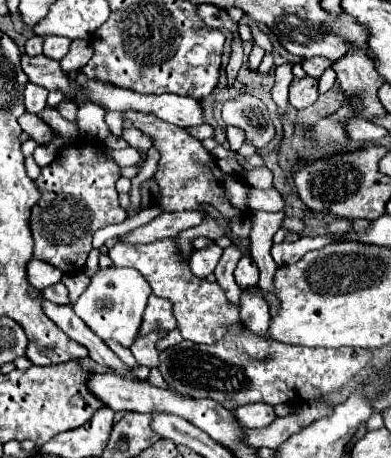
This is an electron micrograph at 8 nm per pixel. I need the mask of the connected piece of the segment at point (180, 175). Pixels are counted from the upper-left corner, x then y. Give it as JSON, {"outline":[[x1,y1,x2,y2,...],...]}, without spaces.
{"outline":[[129,111,129,115,123,117,131,119,137,129,151,135,155,139,153,147,157,147,161,153,159,169,153,179,161,187,159,207,163,211,189,211,189,209,203,211,199,205,209,203,223,213,227,223,233,217,245,213,245,191,249,187,241,183,235,175,223,173,217,167,217,161,211,157,211,153,197,139,193,139,185,129,163,123,161,119,153,119,153,115,133,115,133,111]]}

